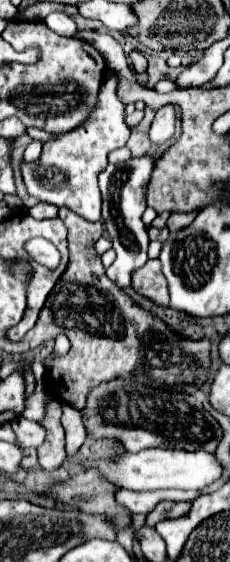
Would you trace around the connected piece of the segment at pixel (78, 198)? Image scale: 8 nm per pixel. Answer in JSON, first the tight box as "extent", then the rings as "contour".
{"extent":[21,71,131,221],"contour":[[[111,71],[109,79],[101,87],[99,103],[93,107],[89,119],[75,131],[45,143],[39,161],[23,161],[21,171],[29,195],[57,207],[69,207],[87,221],[101,219],[101,193],[97,187],[97,175],[107,167],[107,155],[113,149],[125,147],[131,133],[125,125],[125,103],[117,95],[117,83],[119,75],[117,71]]]}

